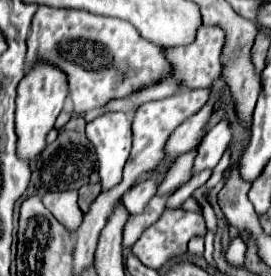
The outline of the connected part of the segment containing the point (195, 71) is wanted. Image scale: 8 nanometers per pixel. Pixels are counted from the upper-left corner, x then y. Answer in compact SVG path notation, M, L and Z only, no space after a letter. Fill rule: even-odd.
M201 25L191 45L165 49L165 55L175 67L173 75L179 77L185 87L211 87L222 69L221 45L223 29Z

